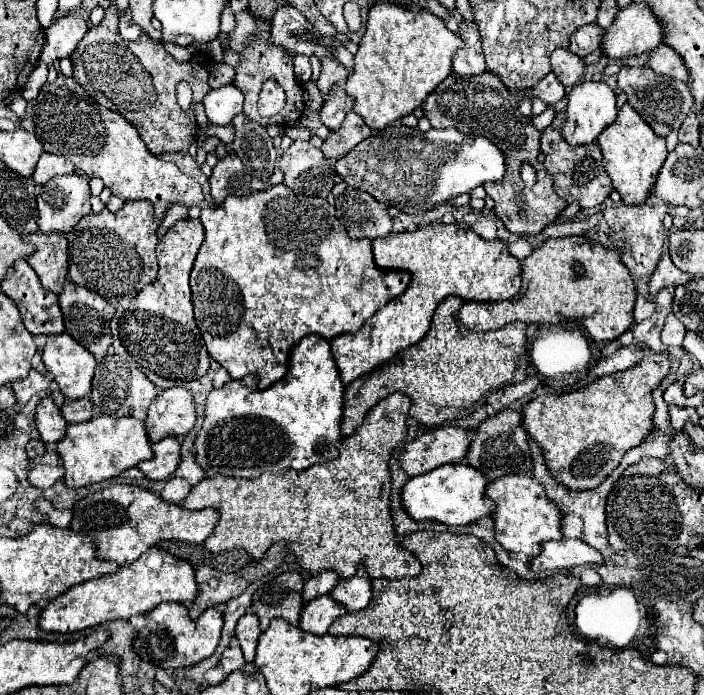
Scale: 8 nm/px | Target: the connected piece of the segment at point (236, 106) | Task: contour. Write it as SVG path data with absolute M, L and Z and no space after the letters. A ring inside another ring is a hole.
M227 84L223 88L211 90L205 96L203 104L209 122L225 126L243 110L243 92L239 92L239 88L235 88L233 84Z

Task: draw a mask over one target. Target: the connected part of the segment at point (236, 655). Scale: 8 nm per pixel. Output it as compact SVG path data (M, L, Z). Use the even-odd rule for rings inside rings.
M229 646L225 648L221 660L219 660L219 666L223 668L223 674L229 676L233 670L247 670L251 672L255 668L255 664L247 664L243 660L243 654L241 654L241 648L239 646Z

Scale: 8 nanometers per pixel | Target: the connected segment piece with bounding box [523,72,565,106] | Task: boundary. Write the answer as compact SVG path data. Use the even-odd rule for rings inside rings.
M549 72L543 80L539 80L533 88L527 88L523 90L523 96L525 98L531 98L531 96L539 96L547 106L553 106L555 102L563 100L565 98L565 88L563 84L559 84L559 80L555 80L555 74Z

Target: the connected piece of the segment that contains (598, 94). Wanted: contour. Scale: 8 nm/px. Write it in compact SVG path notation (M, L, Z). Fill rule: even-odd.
M581 82L571 88L567 94L567 110L565 110L565 124L561 128L561 136L571 146L591 144L597 140L597 136L607 128L617 116L615 108L615 94L605 82Z

